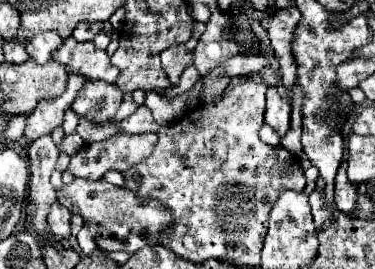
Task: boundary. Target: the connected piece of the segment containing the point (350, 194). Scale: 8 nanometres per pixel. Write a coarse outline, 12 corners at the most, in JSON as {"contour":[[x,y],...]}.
{"contour":[[346,161],[336,175],[336,207],[352,215],[358,189],[348,183]]}

